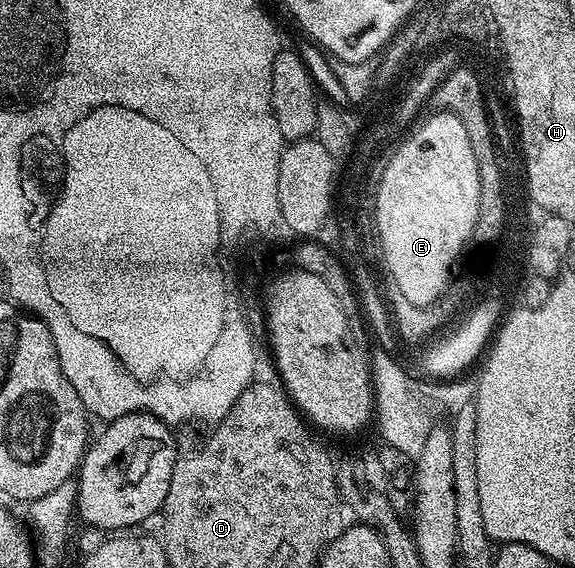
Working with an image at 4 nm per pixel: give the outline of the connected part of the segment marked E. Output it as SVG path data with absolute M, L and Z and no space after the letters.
M432 113L429 118L413 137L405 136L387 158L376 191L374 214L374 226L387 269L393 275L393 286L403 286L404 293L416 302L432 300L443 281L453 276L452 264L459 259L460 252L465 252L467 239L477 227L480 194L479 163L475 161L473 134L454 113Z

